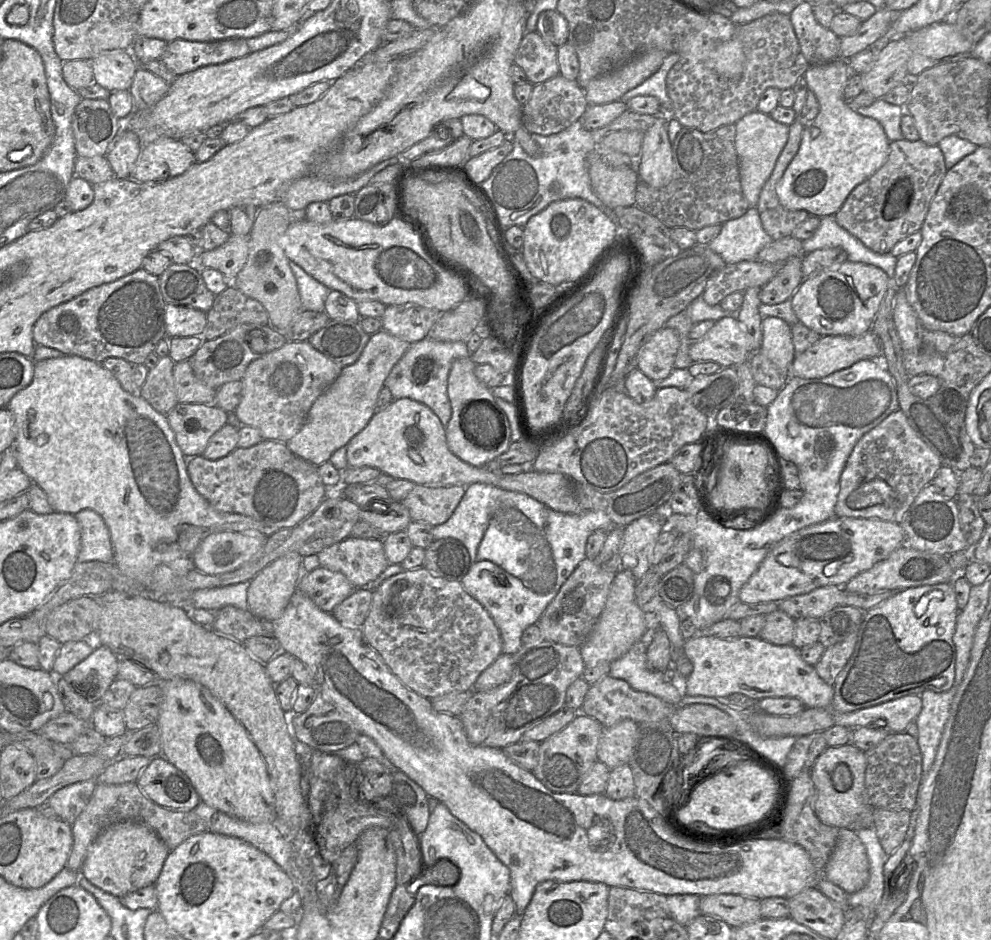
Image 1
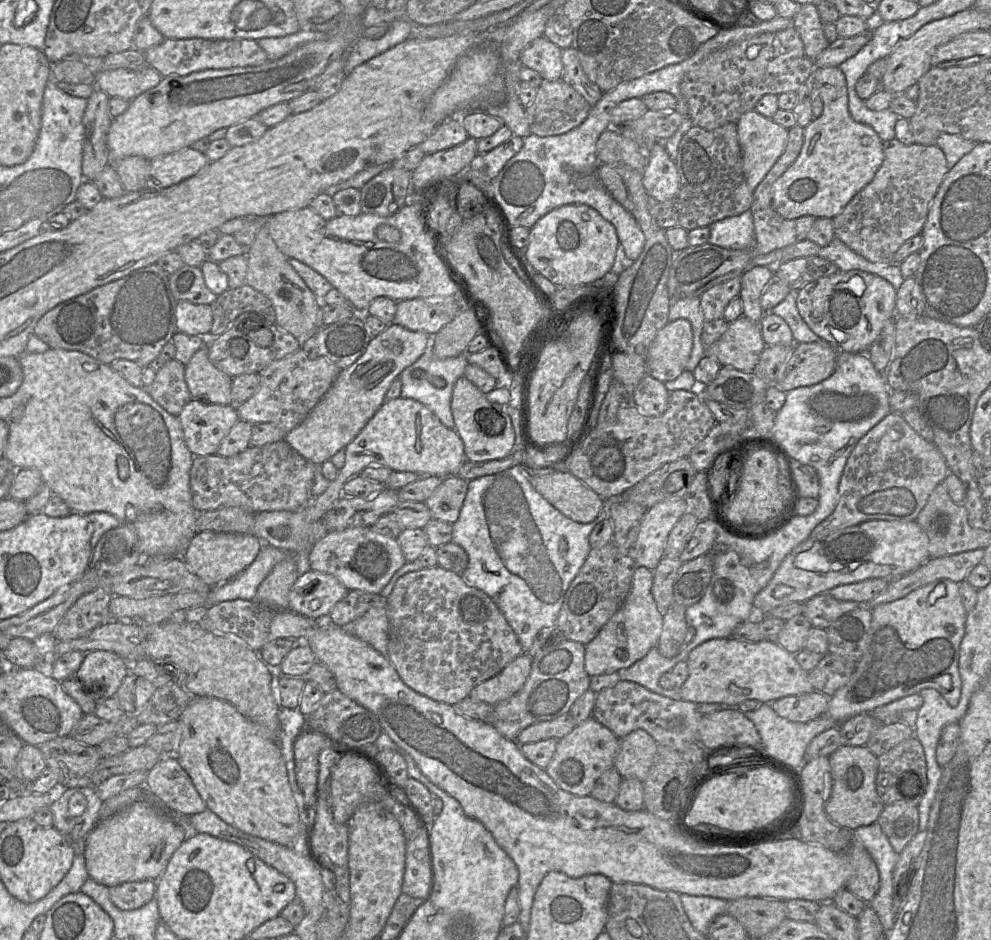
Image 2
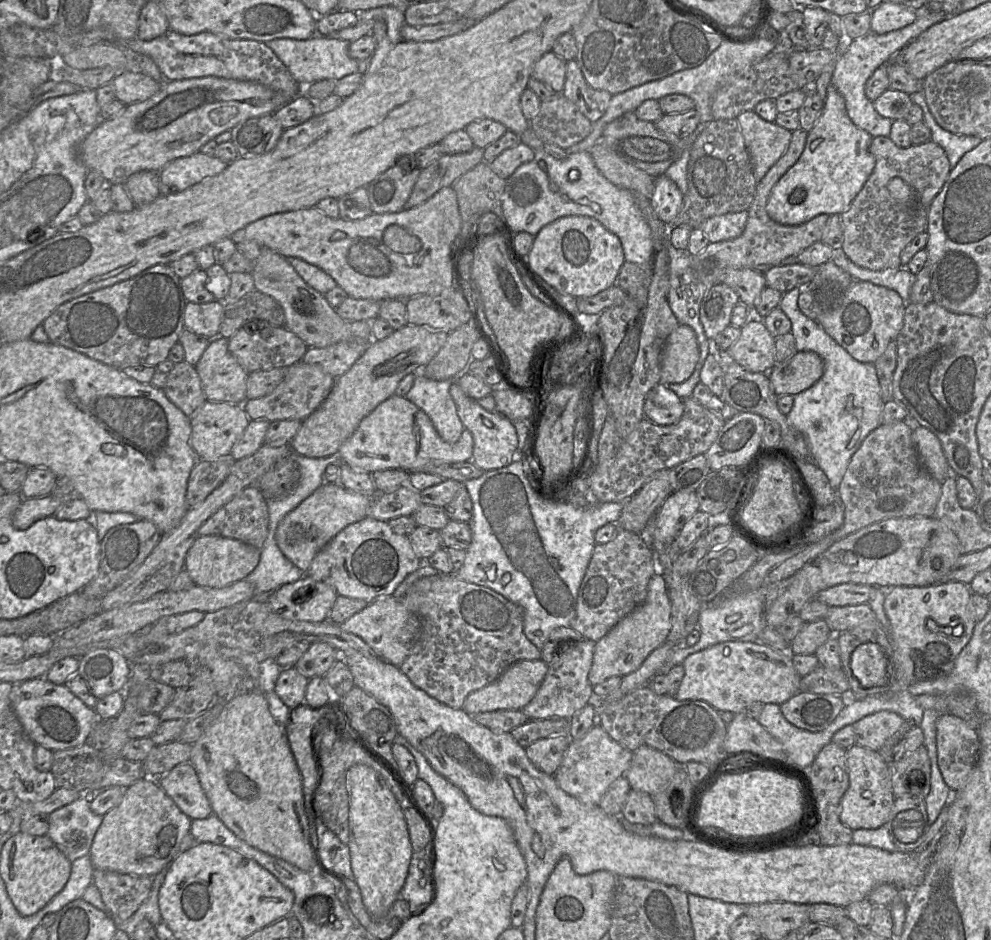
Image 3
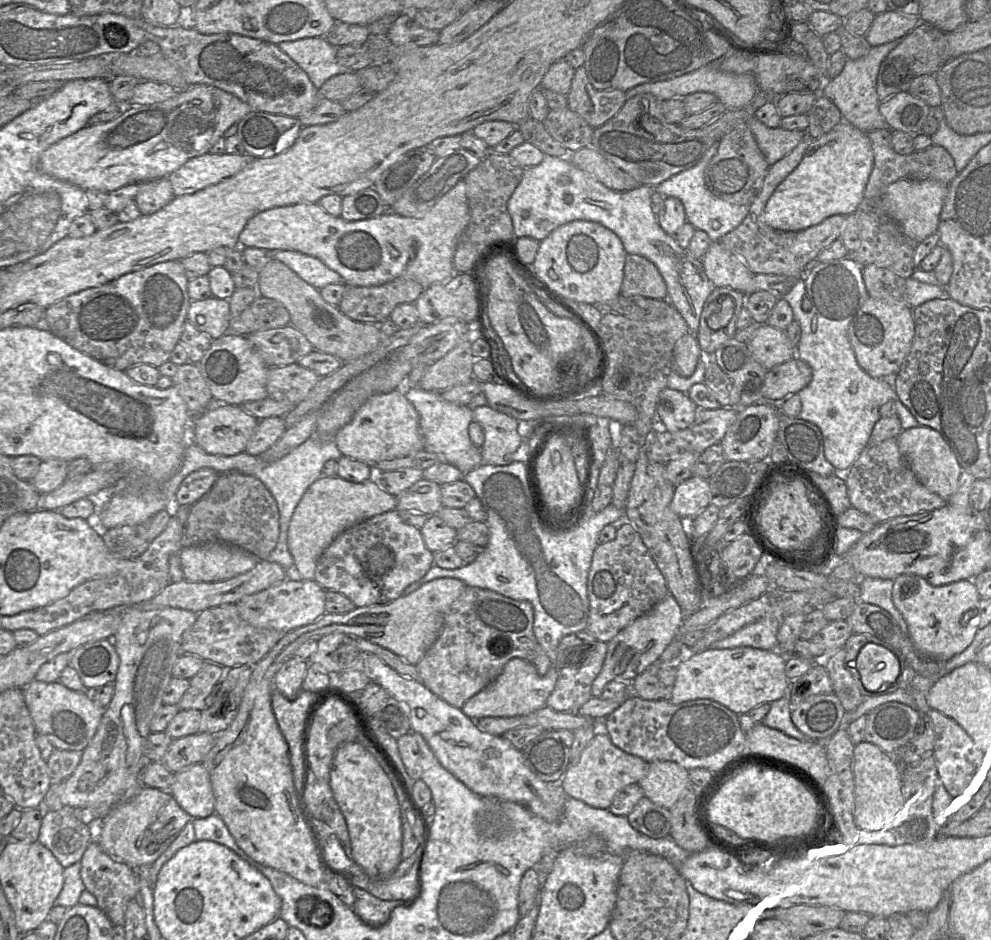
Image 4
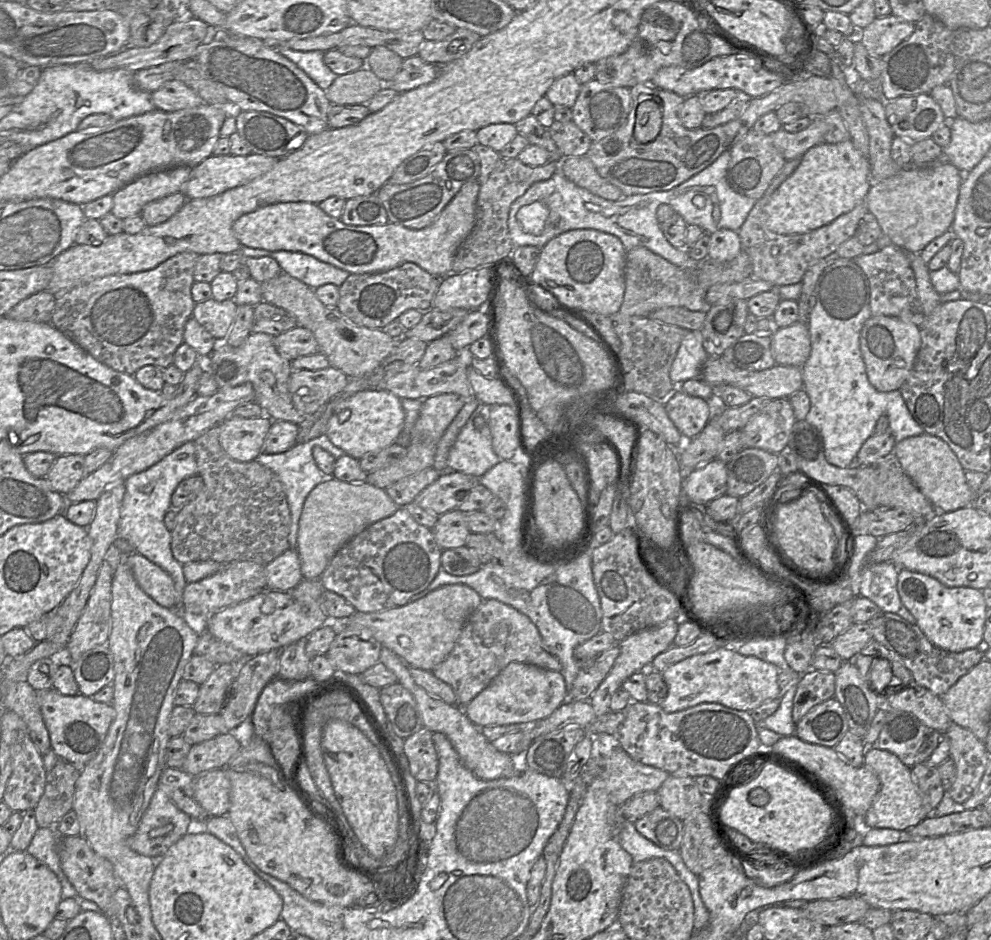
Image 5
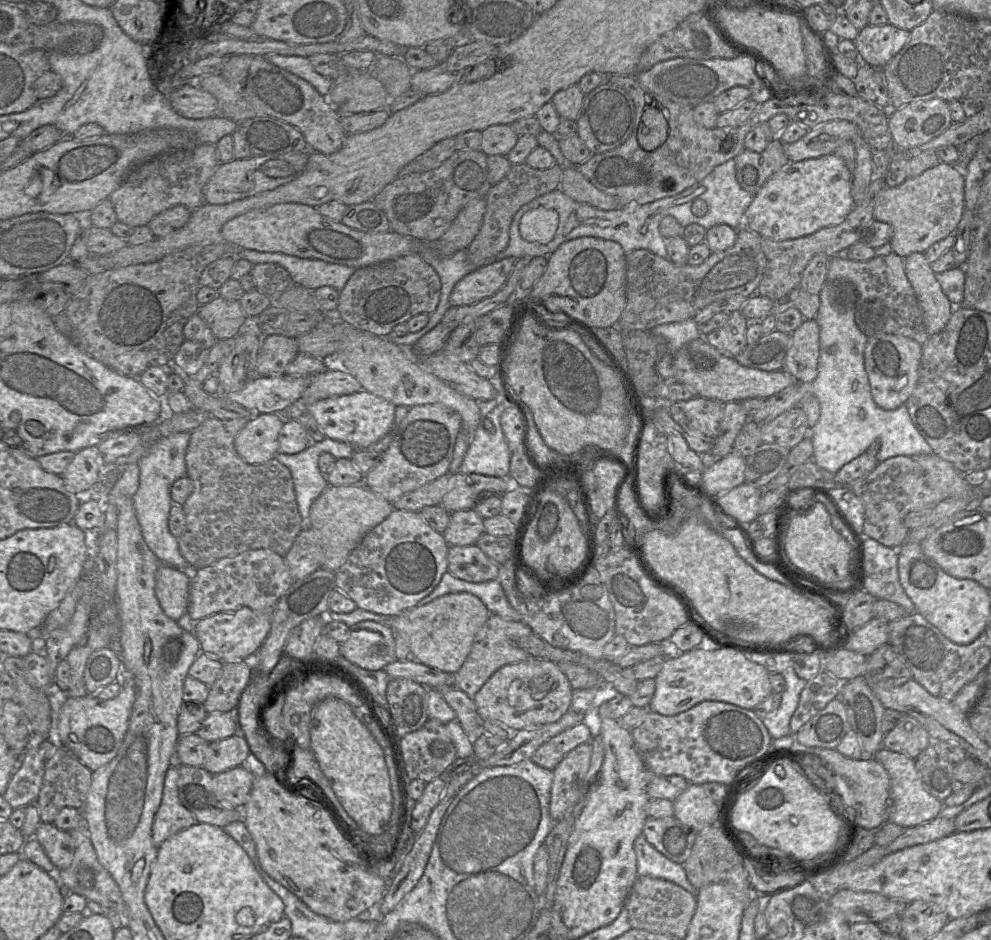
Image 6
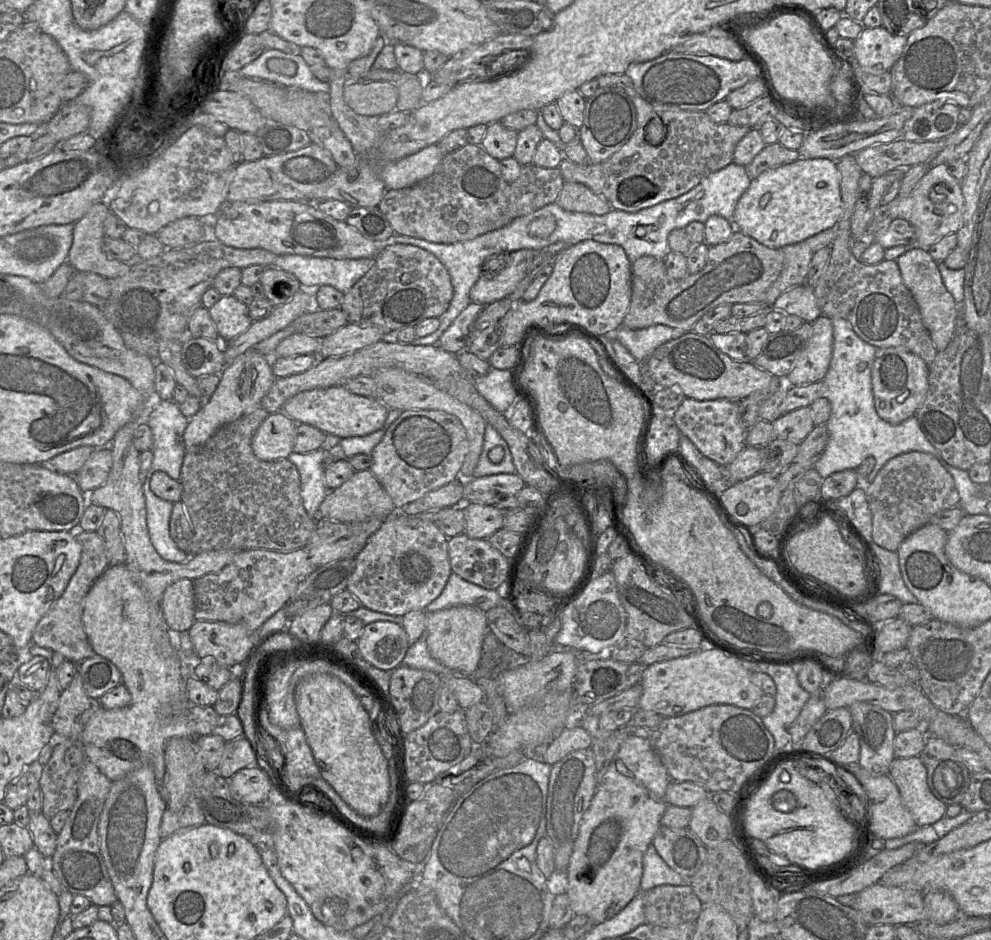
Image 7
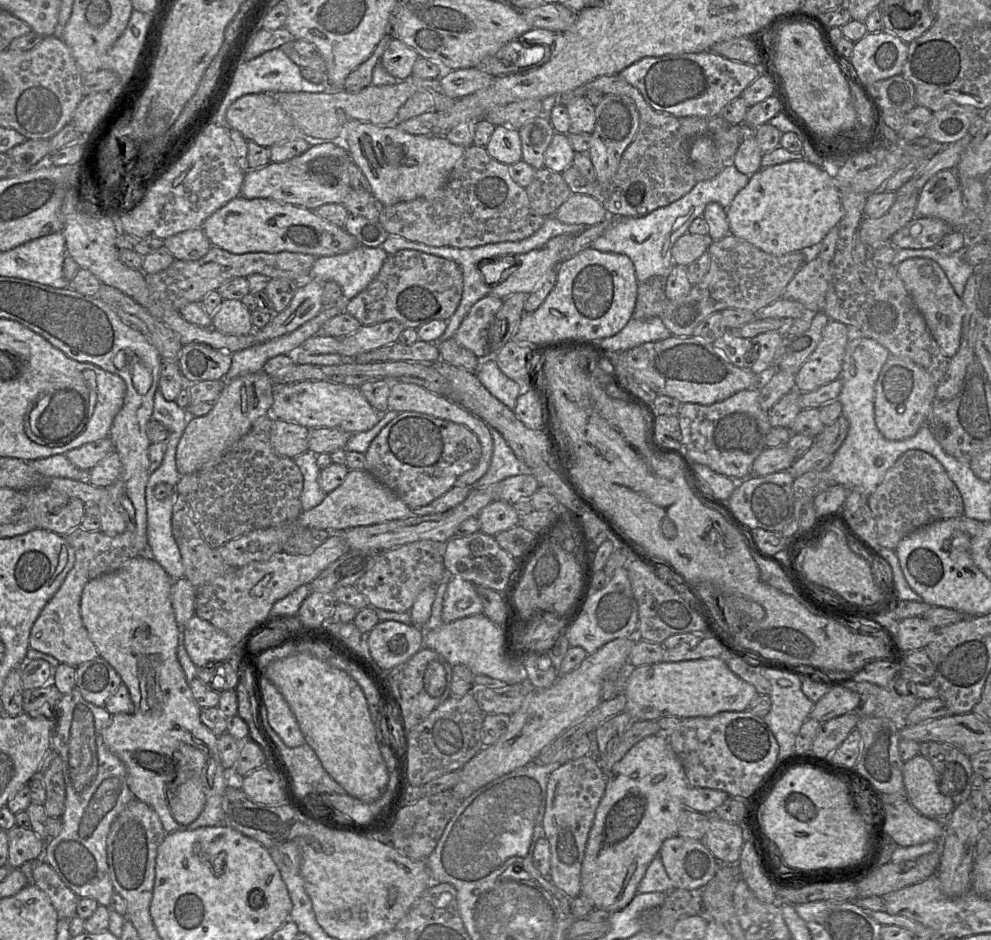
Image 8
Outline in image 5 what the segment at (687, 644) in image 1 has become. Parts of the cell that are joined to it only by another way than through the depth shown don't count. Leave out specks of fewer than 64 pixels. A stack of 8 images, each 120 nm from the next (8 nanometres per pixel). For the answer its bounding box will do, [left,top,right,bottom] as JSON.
[659,647,780,713]

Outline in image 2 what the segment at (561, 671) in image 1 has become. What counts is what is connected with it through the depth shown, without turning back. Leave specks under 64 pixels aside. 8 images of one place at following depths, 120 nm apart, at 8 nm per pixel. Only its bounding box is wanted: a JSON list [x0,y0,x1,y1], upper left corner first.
[489,640,590,740]

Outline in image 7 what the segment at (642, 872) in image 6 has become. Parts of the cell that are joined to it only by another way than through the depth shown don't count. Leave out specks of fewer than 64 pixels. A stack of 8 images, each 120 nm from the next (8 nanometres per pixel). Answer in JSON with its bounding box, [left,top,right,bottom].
[640,843,686,891]

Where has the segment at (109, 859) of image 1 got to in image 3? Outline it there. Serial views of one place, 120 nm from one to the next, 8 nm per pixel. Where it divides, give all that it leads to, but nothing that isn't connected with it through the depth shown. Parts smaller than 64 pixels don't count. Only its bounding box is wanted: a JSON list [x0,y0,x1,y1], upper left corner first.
[89,777,192,877]

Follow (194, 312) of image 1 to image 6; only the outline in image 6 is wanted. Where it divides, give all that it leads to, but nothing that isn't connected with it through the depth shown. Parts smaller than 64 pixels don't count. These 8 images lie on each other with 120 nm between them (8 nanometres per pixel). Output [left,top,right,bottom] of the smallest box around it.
[197,296,246,340]

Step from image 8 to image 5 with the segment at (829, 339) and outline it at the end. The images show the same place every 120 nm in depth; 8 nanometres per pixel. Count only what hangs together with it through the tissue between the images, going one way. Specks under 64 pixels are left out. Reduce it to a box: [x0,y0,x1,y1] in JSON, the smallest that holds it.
[771,322,810,367]

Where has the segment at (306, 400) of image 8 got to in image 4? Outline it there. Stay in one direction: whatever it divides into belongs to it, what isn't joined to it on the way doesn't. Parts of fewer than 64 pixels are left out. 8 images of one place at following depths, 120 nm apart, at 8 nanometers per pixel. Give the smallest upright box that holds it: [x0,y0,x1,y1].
[333,388,423,467]

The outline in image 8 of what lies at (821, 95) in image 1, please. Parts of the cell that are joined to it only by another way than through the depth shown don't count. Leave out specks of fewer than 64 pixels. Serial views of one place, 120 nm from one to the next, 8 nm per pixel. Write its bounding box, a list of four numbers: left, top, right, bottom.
[726,161,843,256]

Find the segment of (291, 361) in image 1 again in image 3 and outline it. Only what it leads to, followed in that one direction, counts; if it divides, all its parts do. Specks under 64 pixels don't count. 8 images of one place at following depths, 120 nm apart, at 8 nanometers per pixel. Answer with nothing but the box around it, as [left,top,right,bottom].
[242,360,335,422]

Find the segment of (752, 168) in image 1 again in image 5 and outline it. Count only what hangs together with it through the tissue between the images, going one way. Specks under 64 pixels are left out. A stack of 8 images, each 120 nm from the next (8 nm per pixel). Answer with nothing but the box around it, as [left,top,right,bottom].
[769,118,825,160]

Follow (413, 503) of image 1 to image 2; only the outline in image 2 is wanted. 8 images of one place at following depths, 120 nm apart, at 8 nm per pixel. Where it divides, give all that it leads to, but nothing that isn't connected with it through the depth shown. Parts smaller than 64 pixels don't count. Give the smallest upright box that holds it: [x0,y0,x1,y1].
[424,476,468,524]

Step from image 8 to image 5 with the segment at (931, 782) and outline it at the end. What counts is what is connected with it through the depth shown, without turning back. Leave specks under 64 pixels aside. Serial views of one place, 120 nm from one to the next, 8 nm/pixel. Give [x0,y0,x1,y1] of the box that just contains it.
[864,748,931,831]

